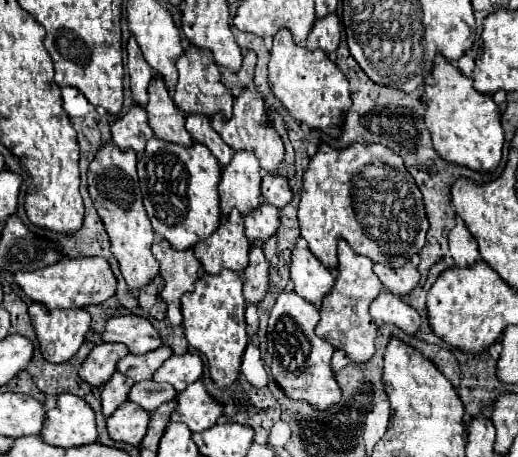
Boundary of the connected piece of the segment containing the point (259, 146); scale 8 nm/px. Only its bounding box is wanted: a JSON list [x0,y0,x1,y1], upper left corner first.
[210,85,284,173]

